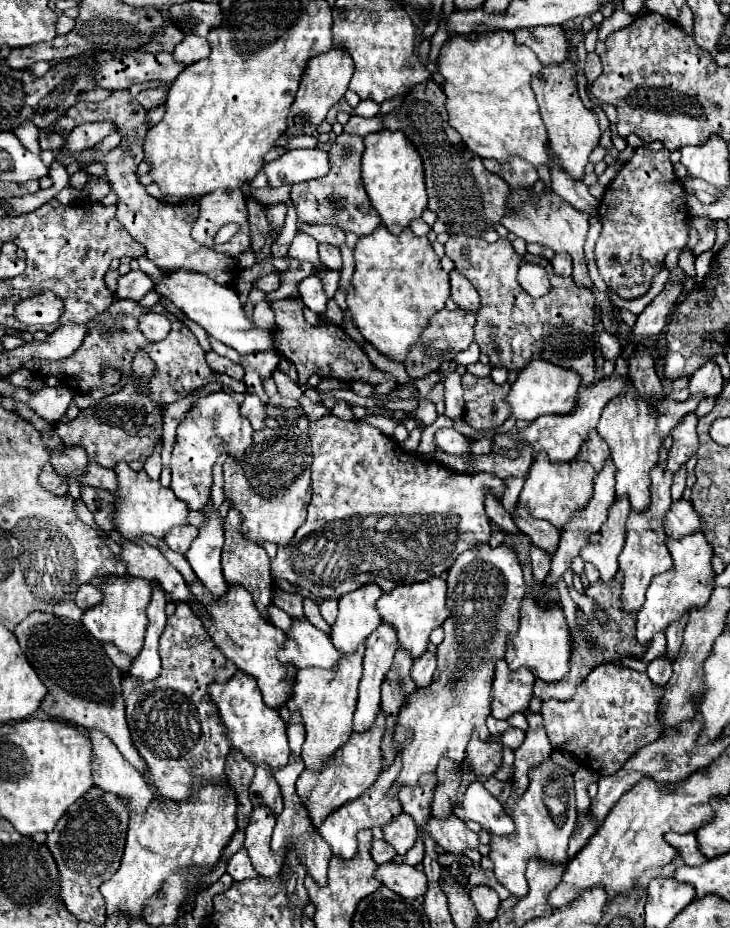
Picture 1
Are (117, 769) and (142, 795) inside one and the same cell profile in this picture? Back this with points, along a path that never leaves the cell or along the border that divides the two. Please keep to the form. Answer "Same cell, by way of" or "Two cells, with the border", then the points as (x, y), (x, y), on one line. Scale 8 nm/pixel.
Same cell, by way of (128, 783)

